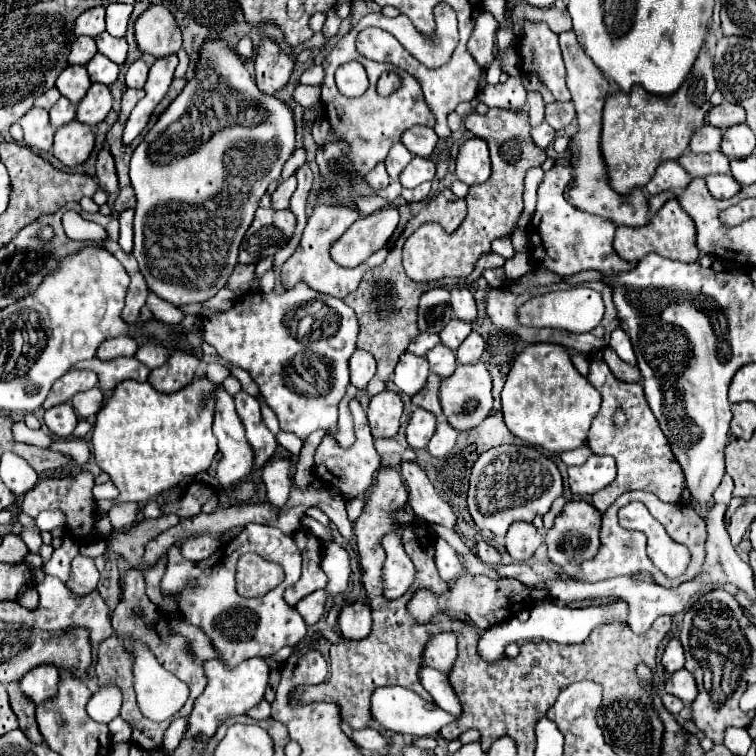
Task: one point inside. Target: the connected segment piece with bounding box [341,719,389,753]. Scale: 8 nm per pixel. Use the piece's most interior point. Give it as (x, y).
(369, 739)

